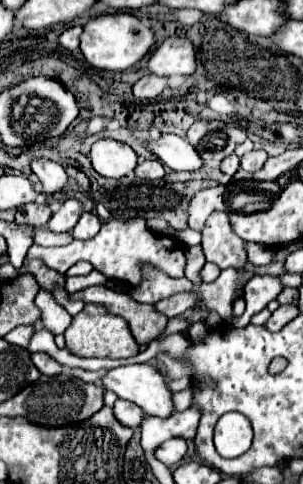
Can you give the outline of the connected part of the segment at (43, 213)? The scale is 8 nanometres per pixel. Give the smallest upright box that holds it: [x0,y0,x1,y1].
[16,203,52,227]

